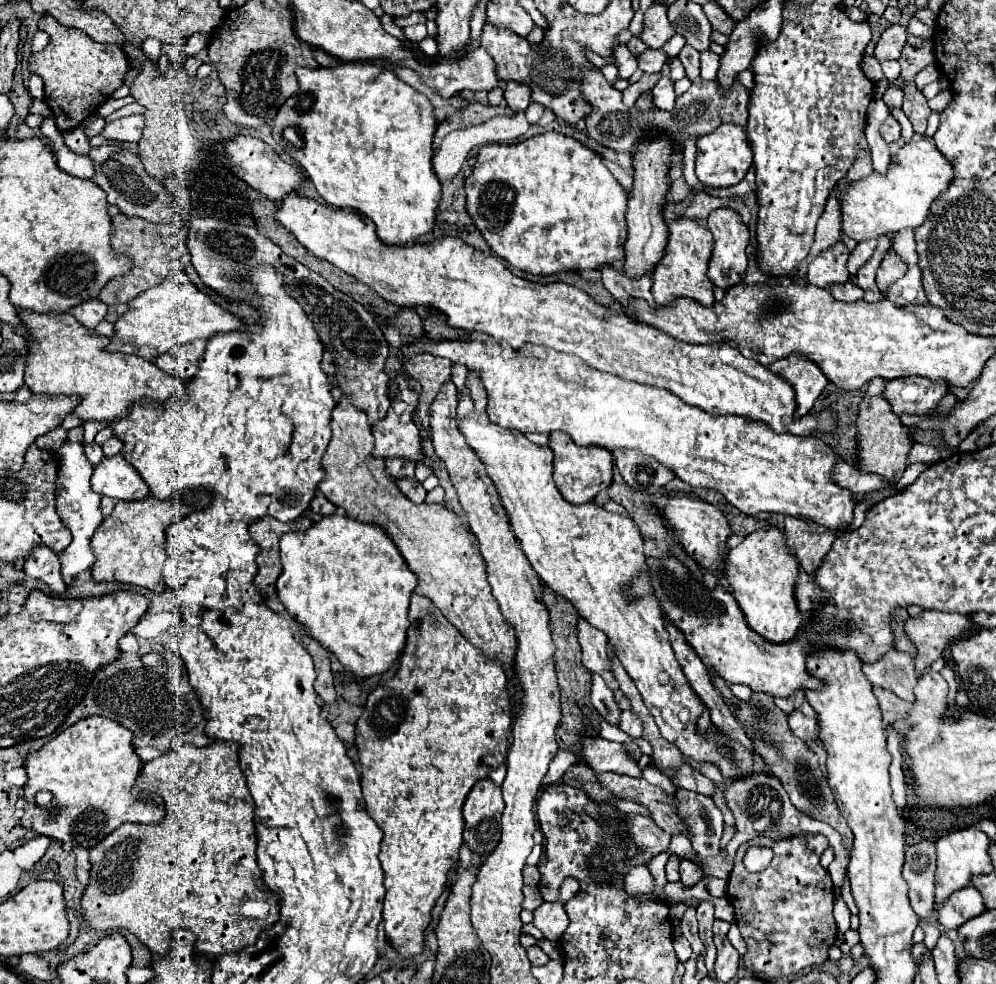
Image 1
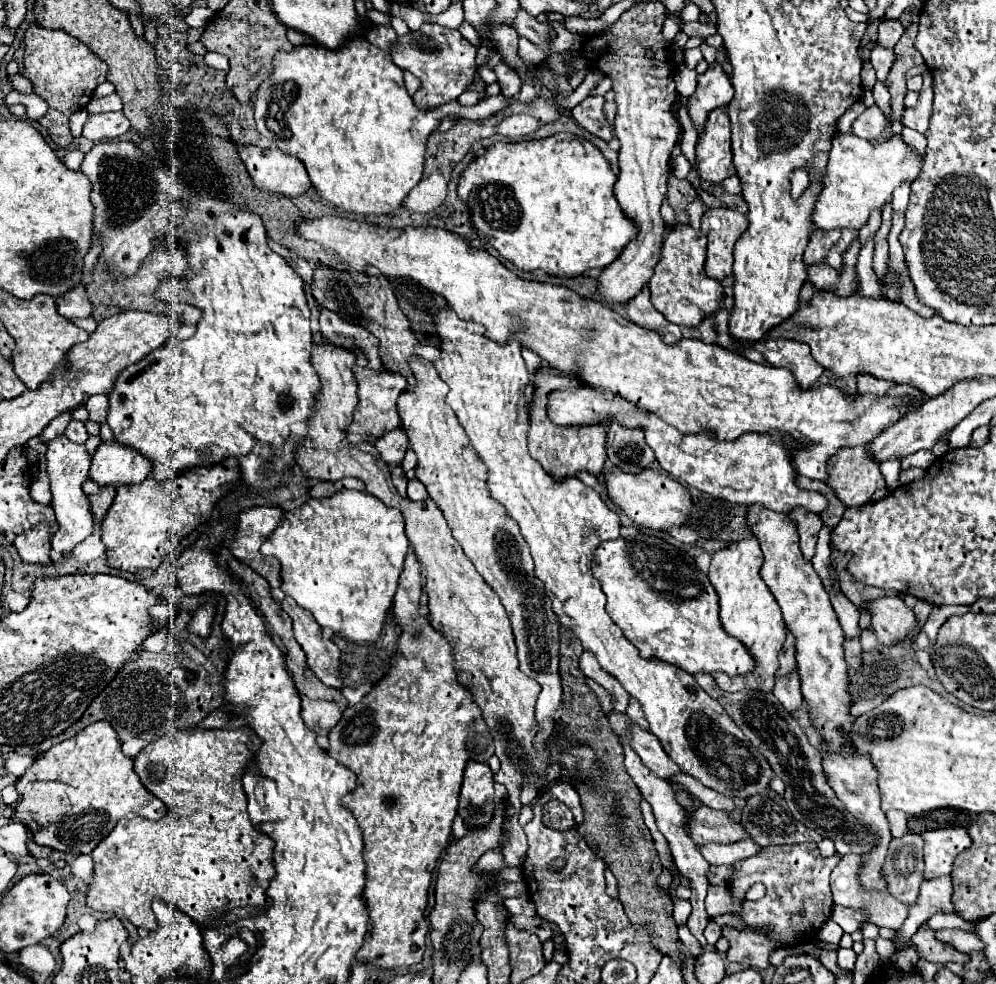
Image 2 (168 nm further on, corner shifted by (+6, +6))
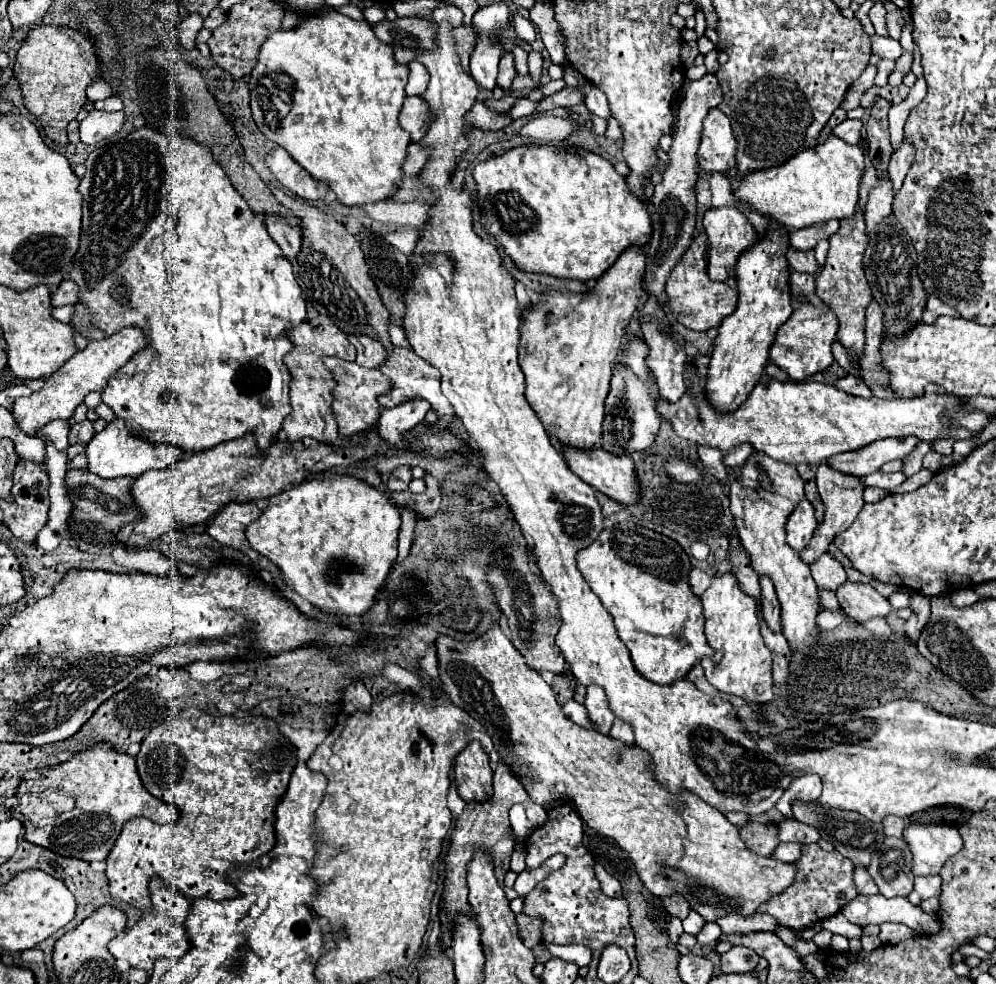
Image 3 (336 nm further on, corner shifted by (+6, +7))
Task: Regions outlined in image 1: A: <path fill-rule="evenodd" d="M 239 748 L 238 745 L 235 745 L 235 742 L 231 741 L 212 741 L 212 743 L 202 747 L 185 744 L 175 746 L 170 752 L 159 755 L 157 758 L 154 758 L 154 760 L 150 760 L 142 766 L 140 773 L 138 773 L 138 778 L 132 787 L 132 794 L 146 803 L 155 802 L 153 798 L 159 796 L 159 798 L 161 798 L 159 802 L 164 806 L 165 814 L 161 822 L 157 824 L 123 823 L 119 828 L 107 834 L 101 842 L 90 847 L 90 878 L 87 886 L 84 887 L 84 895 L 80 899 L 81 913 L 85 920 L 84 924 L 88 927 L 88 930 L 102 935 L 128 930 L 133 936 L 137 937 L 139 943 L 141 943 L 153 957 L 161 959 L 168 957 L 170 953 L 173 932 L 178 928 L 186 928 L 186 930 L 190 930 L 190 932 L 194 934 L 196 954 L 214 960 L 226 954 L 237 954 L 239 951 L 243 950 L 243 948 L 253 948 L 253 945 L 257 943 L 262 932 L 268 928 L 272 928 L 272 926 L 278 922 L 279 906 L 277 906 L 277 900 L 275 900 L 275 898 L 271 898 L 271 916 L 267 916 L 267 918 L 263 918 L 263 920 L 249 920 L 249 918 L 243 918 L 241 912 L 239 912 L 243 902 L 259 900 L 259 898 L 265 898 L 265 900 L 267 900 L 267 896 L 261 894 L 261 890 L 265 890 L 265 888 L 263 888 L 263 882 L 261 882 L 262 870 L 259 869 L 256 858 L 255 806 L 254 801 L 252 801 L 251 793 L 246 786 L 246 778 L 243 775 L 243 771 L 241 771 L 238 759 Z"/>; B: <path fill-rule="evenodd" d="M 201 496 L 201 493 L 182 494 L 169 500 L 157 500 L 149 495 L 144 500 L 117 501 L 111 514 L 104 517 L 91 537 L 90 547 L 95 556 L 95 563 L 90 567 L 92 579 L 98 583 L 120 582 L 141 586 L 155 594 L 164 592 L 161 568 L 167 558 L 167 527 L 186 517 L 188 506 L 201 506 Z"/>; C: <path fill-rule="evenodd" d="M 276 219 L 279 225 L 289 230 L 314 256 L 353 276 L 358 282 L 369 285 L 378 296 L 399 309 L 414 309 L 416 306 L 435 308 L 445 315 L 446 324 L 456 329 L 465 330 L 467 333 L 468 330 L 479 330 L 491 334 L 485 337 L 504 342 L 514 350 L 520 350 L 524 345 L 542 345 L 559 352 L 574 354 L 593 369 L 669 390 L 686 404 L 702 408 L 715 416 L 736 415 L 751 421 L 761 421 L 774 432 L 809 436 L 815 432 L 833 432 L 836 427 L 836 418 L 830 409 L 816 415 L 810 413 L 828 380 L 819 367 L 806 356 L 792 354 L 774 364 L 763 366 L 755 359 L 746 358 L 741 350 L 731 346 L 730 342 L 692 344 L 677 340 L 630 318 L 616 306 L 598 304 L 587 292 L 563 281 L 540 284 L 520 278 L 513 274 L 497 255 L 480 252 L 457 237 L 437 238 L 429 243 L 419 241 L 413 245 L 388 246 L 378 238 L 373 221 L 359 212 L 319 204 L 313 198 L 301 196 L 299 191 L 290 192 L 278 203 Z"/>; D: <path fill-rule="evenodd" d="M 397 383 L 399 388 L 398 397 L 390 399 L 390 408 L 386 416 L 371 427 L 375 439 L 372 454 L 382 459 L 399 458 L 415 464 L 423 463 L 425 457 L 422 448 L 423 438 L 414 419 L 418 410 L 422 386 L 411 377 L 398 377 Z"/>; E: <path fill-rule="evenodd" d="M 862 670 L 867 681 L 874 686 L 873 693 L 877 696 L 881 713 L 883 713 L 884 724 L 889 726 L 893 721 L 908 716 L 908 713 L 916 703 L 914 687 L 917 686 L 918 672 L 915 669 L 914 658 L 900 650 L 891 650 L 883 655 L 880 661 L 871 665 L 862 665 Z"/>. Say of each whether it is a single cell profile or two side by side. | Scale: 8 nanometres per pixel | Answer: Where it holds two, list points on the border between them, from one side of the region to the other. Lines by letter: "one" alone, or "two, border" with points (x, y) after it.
A: one
B: one
C: two, border (767, 367), (782, 377), (792, 387), (795, 402), (793, 415), (798, 418), (809, 413)
D: one
E: two, border (874, 687), (886, 688), (893, 694), (913, 703)

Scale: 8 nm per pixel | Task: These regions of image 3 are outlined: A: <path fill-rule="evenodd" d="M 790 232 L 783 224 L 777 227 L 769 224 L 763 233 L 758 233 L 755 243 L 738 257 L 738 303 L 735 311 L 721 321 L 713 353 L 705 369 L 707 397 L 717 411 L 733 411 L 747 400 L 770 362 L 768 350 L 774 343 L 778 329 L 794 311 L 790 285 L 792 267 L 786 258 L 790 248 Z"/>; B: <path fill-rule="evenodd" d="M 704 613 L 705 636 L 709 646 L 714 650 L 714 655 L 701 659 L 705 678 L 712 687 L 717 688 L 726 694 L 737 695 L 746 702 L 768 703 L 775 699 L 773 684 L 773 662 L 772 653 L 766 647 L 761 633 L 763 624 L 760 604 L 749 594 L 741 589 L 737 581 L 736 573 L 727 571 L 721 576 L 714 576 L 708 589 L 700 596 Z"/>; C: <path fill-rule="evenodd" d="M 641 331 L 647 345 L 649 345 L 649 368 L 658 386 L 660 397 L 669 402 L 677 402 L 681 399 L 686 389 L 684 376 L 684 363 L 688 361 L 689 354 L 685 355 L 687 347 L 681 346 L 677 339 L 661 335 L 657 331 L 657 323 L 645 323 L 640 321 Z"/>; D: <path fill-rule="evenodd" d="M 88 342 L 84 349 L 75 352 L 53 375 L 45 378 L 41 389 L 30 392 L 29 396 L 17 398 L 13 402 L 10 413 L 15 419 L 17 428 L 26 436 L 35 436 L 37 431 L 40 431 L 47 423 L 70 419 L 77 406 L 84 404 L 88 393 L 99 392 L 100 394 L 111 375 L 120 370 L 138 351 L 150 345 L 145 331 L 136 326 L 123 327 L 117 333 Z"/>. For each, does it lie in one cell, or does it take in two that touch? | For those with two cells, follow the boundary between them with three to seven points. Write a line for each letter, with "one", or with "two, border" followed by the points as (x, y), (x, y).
A: one
B: one
C: one
D: one

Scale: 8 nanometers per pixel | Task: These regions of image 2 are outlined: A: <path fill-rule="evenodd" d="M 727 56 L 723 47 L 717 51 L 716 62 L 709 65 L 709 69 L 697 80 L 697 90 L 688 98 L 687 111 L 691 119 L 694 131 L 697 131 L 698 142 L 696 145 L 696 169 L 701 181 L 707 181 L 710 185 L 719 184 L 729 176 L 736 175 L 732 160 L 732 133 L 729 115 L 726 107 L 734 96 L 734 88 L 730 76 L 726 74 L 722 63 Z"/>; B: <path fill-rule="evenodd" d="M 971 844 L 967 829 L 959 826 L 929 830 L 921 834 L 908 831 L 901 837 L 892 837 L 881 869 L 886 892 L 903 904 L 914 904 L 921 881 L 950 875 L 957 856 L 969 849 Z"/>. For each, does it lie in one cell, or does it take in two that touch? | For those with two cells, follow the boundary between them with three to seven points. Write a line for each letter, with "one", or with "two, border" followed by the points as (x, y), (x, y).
A: two, border (724, 108), (721, 106), (717, 107), (708, 115), (703, 130), (699, 135)
B: two, border (920, 834), (923, 860), (922, 877), (924, 879)

